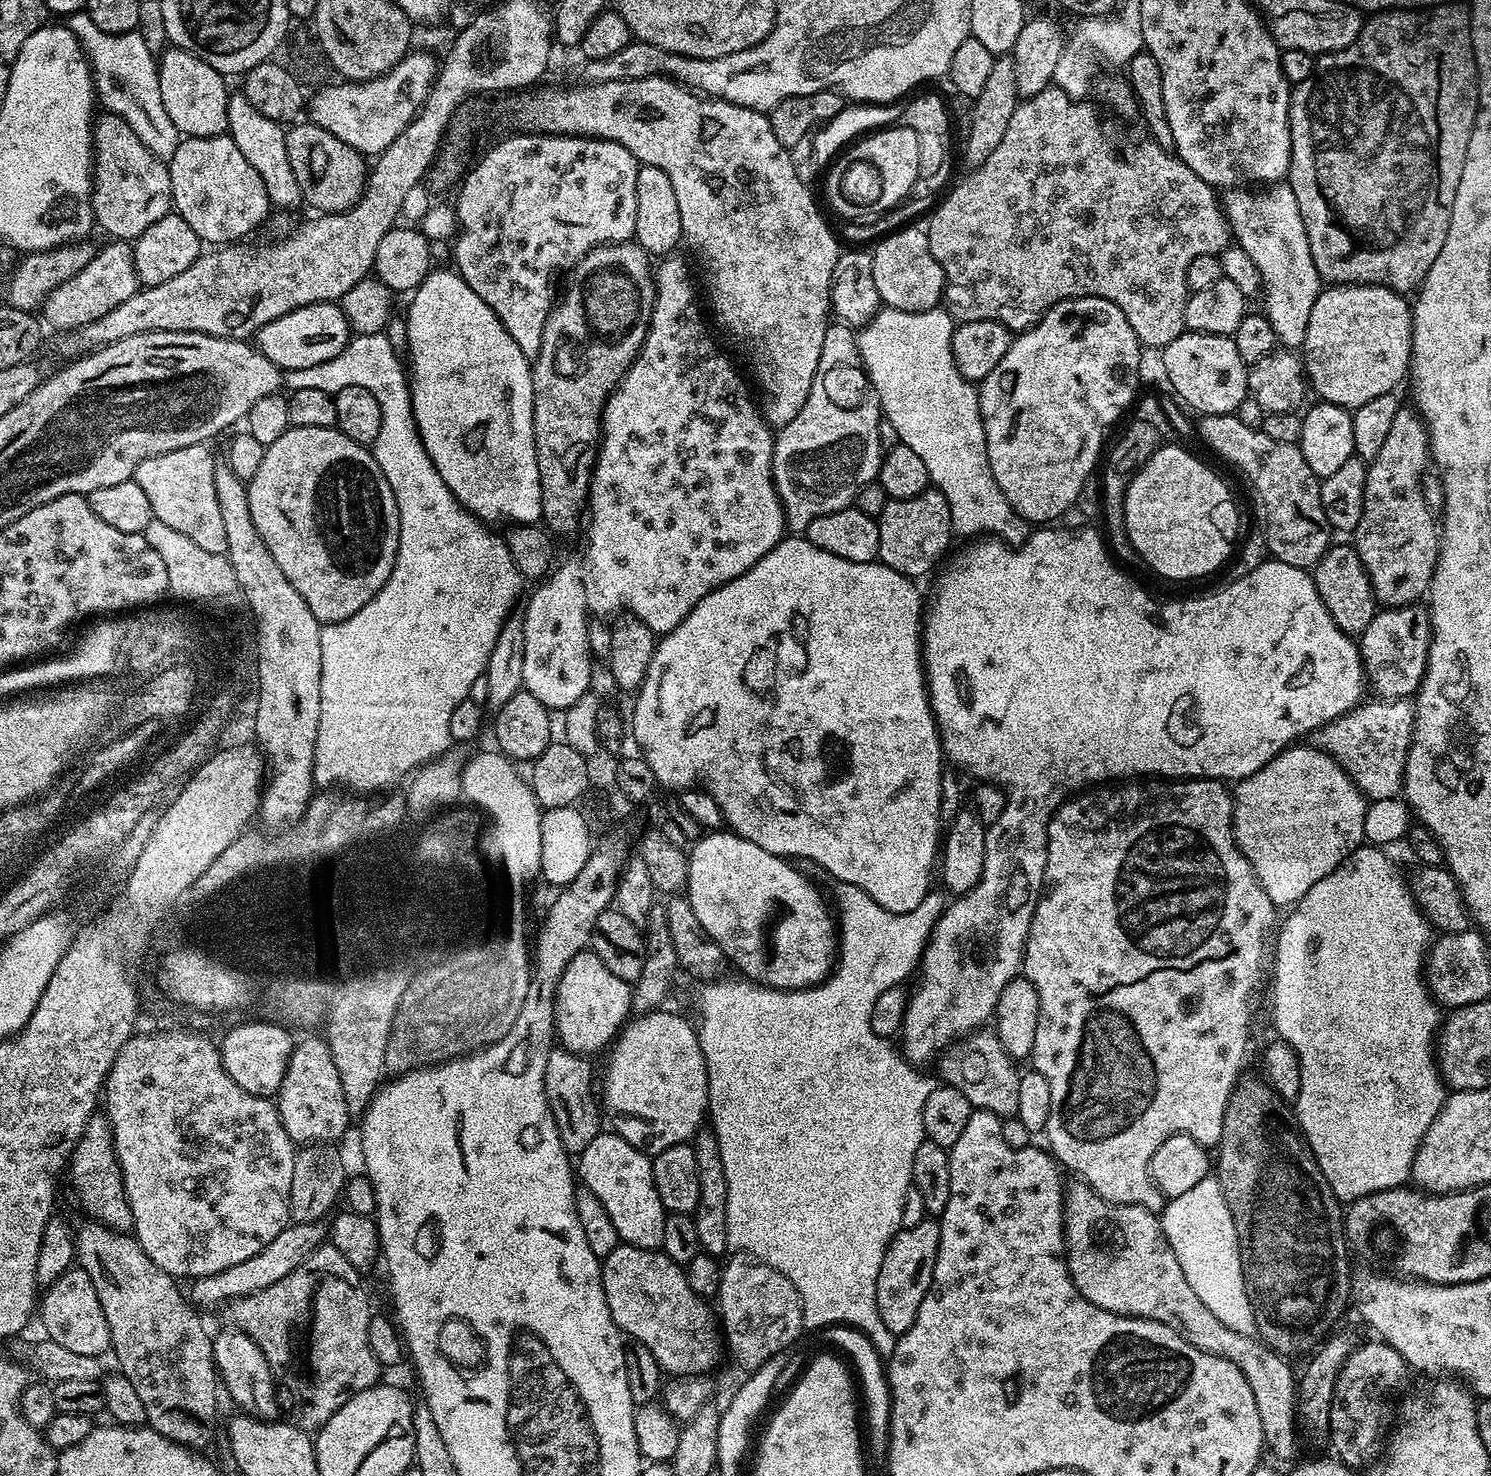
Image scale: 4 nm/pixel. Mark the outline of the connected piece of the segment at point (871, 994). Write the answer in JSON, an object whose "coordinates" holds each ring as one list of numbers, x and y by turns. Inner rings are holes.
{"coordinates":[[837,883,837,884,836,884,836,885,835,885,835,887,836,887,836,902,837,902,837,904,838,904,838,905,839,905,839,906,840,906,840,908,841,908,841,912,840,912,840,924,839,924,839,920,838,920,838,936,839,936,839,939,840,939,840,940,841,940,841,941,842,941,842,943,841,943,841,944,840,944,840,945,839,945,839,948,838,948,838,963,837,963,837,964,836,964,836,965,835,965,835,968,834,968,834,971,833,971,833,972,832,972,832,973,831,973,831,974,830,974,830,975,828,975,828,977,827,977,827,978,825,978,825,979,824,979,824,980,823,980,823,982,821,982,821,983,820,983,820,984,815,984,815,985,814,985,814,986,813,986,813,987,812,987,812,988,769,988,769,987,768,987,768,985,766,985,766,984,758,984,758,983,755,983,755,982,753,982,753,981,751,981,751,980,749,980,749,979,747,979,747,978,739,978,739,979,740,979,740,980,728,980,728,979,729,979,729,978,717,978,717,979,715,979,715,980,713,980,713,981,711,981,711,982,708,982,708,983,705,983,705,984,704,984,704,985,703,985,703,987,701,987,701,988,704,988,704,989,702,989,702,990,701,990,701,992,700,992,700,997,698,997,698,998,697,998,697,1000,696,1000,696,1016,697,1016,697,1018,698,1018,698,1019,700,1019,700,1021,698,1021,698,1022,697,1022,697,1021,695,1021,695,1024,694,1024,694,1027,695,1027,695,1030,696,1030,696,1036,697,1036,697,1037,698,1037,698,1038,699,1038,699,1040,700,1040,700,1049,701,1049,701,1050,702,1050,702,1054,703,1054,703,1055,704,1055,704,1061,705,1061,705,1062,706,1062,706,1070,707,1070,707,1071,708,1071,708,1112,709,1112,709,1113,710,1113,710,1131,711,1131,711,1132,712,1132,712,1133,714,1133,714,1135,716,1135,716,1141,717,1141,717,1142,718,1142,718,1150,719,1150,719,1151,720,1151,720,1157,721,1157,721,1158,722,1158,722,1170,726,1170,726,1234,727,1234,727,1235,728,1235,728,1246,729,1246,729,1249,732,1249,732,1250,735,1250,735,1251,736,1251,736,1252,751,1252,751,1253,752,1253,752,1255,753,1255,753,1256,757,1256,757,1257,758,1257,758,1258,759,1258,759,1260,761,1260,761,1261,762,1261,762,1262,766,1262,766,1266,774,1266,774,1270,778,1270,778,1274,782,1274,782,1275,783,1275,783,1276,785,1276,785,1277,786,1277,786,1278,790,1278,790,1282,791,1282,791,1283,792,1283,792,1285,793,1285,793,1286,794,1286,794,1290,798,1290,798,1298,799,1298,799,1299,800,1299,800,1301,801,1301,801,1302,802,1302,802,1314,803,1314,803,1315,804,1315,804,1326,805,1326,805,1329,808,1329,808,1330,811,1330,811,1328,819,1328,819,1330,824,1330,824,1329,826,1329,826,1328,828,1328,828,1326,829,1326,829,1325,848,1325,848,1327,849,1327,849,1328,854,1328,854,1329,856,1329,856,1330,857,1330,857,1331,859,1331,859,1332,863,1332,863,1333,864,1333,864,1335,865,1335,865,1336,868,1336,868,1338,869,1338,869,1340,870,1340,870,1342,871,1342,871,1343,872,1343,872,1344,873,1344,873,1346,875,1346,875,1347,876,1347,876,1350,877,1350,877,1353,878,1353,878,1354,879,1354,879,1356,880,1356,880,1357,882,1357,882,1358,887,1358,887,1357,889,1357,889,1356,892,1356,892,1355,893,1355,893,1354,894,1354,894,1346,895,1346,895,1345,896,1345,896,1341,897,1341,897,1339,898,1339,898,1338,897,1338,897,1336,895,1336,895,1335,894,1335,894,1333,892,1333,892,1332,891,1332,891,1331,890,1331,890,1330,886,1330,886,1326,885,1326,885,1324,883,1324,883,1323,882,1323,882,1314,878,1314,878,1302,877,1302,877,1301,876,1301,876,1287,877,1287,877,1286,878,1286,878,1270,882,1270,882,1258,883,1258,883,1257,884,1257,884,1255,885,1255,885,1254,886,1254,886,1250,887,1250,887,1249,888,1249,888,1243,889,1243,889,1242,891,1242,891,1240,893,1240,893,1238,894,1238,894,1237,895,1237,895,1236,896,1236,896,1233,897,1233,897,1232,899,1232,899,1231,900,1231,900,1229,901,1229,901,1227,902,1227,902,1225,903,1225,903,1224,904,1224,904,1223,905,1223,905,1220,904,1220,904,1203,906,1203,906,1202,907,1202,907,1200,908,1200,908,1192,909,1192,909,1196,910,1196,910,1189,911,1189,911,1188,912,1188,912,1187,913,1187,913,1182,912,1182,912,1167,913,1167,913,1166,914,1166,914,1154,915,1154,915,1152,917,1152,917,1151,918,1151,918,1146,919,1146,919,1145,920,1145,920,1144,921,1144,921,1142,923,1142,923,1141,924,1141,924,1140,925,1140,925,1138,926,1138,926,1137,925,1137,925,1134,924,1134,924,1107,925,1107,925,1106,926,1106,926,1098,927,1098,927,1097,928,1097,928,1096,929,1096,929,1094,930,1094,930,1093,932,1093,932,1090,933,1090,933,1087,934,1087,934,1084,933,1084,933,1081,932,1081,932,1082,930,1082,930,1081,928,1081,928,1080,927,1080,927,1078,926,1078,926,1077,924,1077,924,1076,919,1076,919,1074,918,1074,918,1073,916,1073,916,1072,919,1072,919,1071,917,1071,917,1069,916,1069,916,1068,915,1068,915,1067,913,1067,913,1065,911,1065,911,1064,909,1064,909,1063,908,1063,908,1061,907,1061,907,1060,905,1060,905,1059,904,1059,904,1057,903,1057,903,1055,902,1055,902,1052,901,1052,901,1049,900,1049,900,1048,899,1048,899,1047,897,1047,897,1045,896,1045,896,1048,895,1048,895,1046,894,1046,894,1045,892,1045,892,1043,893,1043,893,1041,892,1041,892,1040,891,1040,891,1039,888,1039,888,1038,885,1038,885,1037,882,1037,882,1036,879,1036,879,1035,878,1035,878,1034,874,1034,874,1030,873,1030,873,1029,872,1029,872,1027,871,1027,871,1026,870,1026,870,1014,871,1014,871,1013,872,1013,872,1011,873,1011,873,1010,874,1010,874,1002,875,1002,875,1001,876,1001,876,999,877,999,877,998,878,998,878,994,883,994,883,992,884,992,884,991,886,991,886,990,890,990,890,989,891,989,891,988,894,988,894,987,897,987,897,986,900,986,900,985,903,985,903,984,904,984,904,983,905,983,905,982,904,982,904,981,903,981,903,980,904,980,904,979,906,979,906,978,907,978,907,976,908,976,908,975,910,975,910,974,911,974,911,972,912,972,912,975,913,975,913,972,914,972,914,971,915,971,915,970,916,970,916,969,917,969,917,966,918,966,918,965,919,965,919,962,920,962,920,957,921,957,921,956,923,956,923,955,924,955,924,948,925,948,925,947,926,947,926,946,927,946,927,945,928,945,928,939,929,939,929,938,930,938,930,937,932,937,932,931,933,931,933,930,934,930,934,929,936,929,936,923,938,923,938,922,939,922,939,921,940,921,940,916,941,916,941,914,942,914,942,913,943,913,943,912,945,912,945,911,946,911,946,910,947,910,947,909,948,909,948,906,949,906,949,903,950,903,950,896,949,896,949,893,948,893,948,892,947,892,947,891,944,891,944,890,939,890,939,891,940,891,940,892,936,892,936,890,930,890,930,891,928,891,928,893,927,893,927,894,926,894,926,898,925,898,925,899,924,899,924,900,923,900,923,901,922,901,922,903,920,903,920,905,919,905,919,906,917,906,917,908,915,908,915,909,914,909,914,910,910,910,910,911,909,911,909,912,891,912,891,911,890,911,890,910,886,910,886,909,885,909,885,908,883,908,883,907,882,907,882,906,878,906,878,902,874,902,874,898,870,898,870,894,866,894,866,890,862,890,862,889,861,889,861,888,859,888,859,887,858,887,858,886,854,886,854,885,853,885,853,884,842,884,842,883]]}

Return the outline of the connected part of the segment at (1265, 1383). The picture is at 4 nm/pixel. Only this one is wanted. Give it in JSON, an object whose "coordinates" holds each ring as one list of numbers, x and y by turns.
{"coordinates":[[1072,1178,1069,1181,1064,1184,1064,1259,1068,1261,1068,1273,1082,1298,1102,1310,1117,1312,1119,1316,1138,1316,1142,1320,1170,1326,1170,1330,1190,1342,1190,1346,1234,1362,1242,1370,1246,1382,1250,1382,1250,1390,1254,1390,1254,1406,1258,1406,1258,1418,1262,1418,1262,1434,1267,1451,1272,1451,1280,1460,1290,1459,1299,1450,1301,1440,1296,1415,1298,1380,1294,1372,1292,1376,1292,1368,1288,1365,1291,1363,1256,1336,1238,1334,1238,1330,1222,1326,1222,1322,1218,1322,1218,1318,1206,1310,1198,1294,1194,1294,1190,1282,1186,1282,1186,1274,1182,1274,1182,1266,1178,1266,1178,1258,1174,1258,1174,1250,1157,1213,1133,1204,1109,1204,1085,1180]]}

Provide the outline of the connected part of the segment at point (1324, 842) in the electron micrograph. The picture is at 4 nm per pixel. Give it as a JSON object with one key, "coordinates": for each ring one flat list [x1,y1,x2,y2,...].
{"coordinates":[[1289,746,1253,776,1239,781,1234,788,1232,831,1240,853,1250,862,1262,890,1277,906,1294,906,1314,886,1340,867,1365,843,1364,823,1369,801,1347,770,1333,756,1313,746]]}

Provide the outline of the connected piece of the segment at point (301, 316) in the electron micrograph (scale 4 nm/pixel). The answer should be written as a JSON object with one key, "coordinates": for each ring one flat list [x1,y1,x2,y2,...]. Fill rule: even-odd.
{"coordinates":[[336,302,327,304,307,304,290,314,282,314,272,322,266,322,254,337,255,347,274,366,281,370,293,368,309,368,318,366,322,362,330,362,348,345,350,327,346,314,341,305]]}

